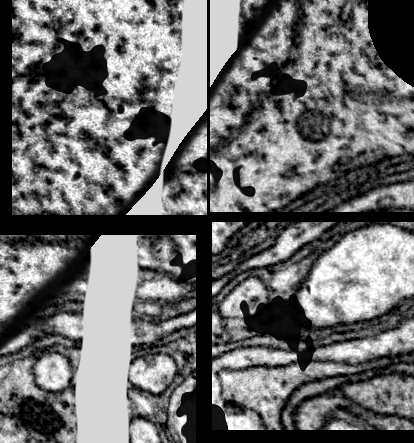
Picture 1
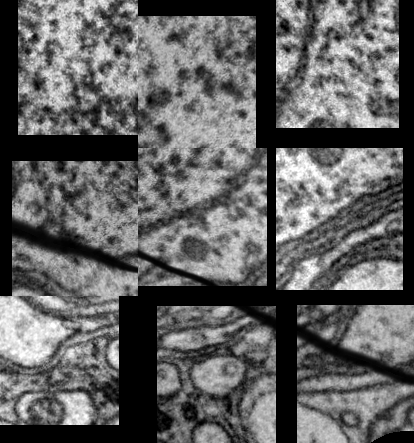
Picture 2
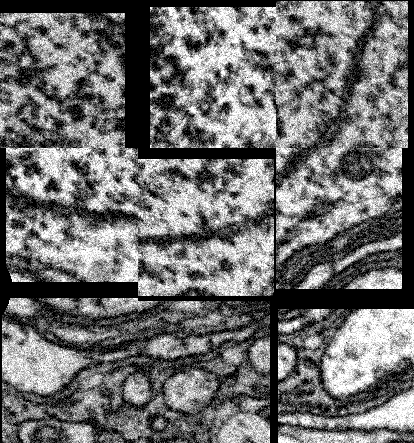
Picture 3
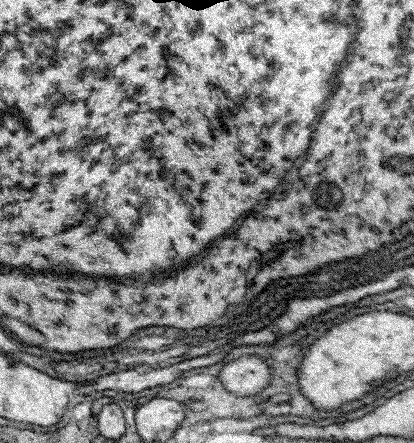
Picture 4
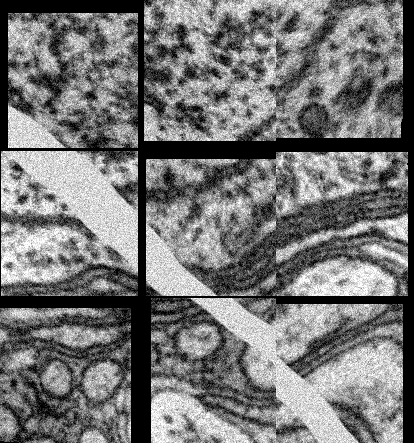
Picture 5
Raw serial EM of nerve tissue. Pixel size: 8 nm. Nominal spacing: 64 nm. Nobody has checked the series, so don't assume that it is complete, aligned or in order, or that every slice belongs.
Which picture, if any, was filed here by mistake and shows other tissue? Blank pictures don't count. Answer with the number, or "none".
none

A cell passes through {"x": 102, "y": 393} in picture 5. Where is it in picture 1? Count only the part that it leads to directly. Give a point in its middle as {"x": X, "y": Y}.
{"x": 155, "y": 374}

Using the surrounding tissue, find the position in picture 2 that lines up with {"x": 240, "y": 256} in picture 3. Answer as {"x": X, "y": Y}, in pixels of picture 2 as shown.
{"x": 211, "y": 237}

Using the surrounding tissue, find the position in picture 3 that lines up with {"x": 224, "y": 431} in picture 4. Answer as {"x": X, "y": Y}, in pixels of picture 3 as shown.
{"x": 244, "y": 410}

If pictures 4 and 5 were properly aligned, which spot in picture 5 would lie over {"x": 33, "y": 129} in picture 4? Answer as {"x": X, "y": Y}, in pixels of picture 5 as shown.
{"x": 30, "y": 35}

